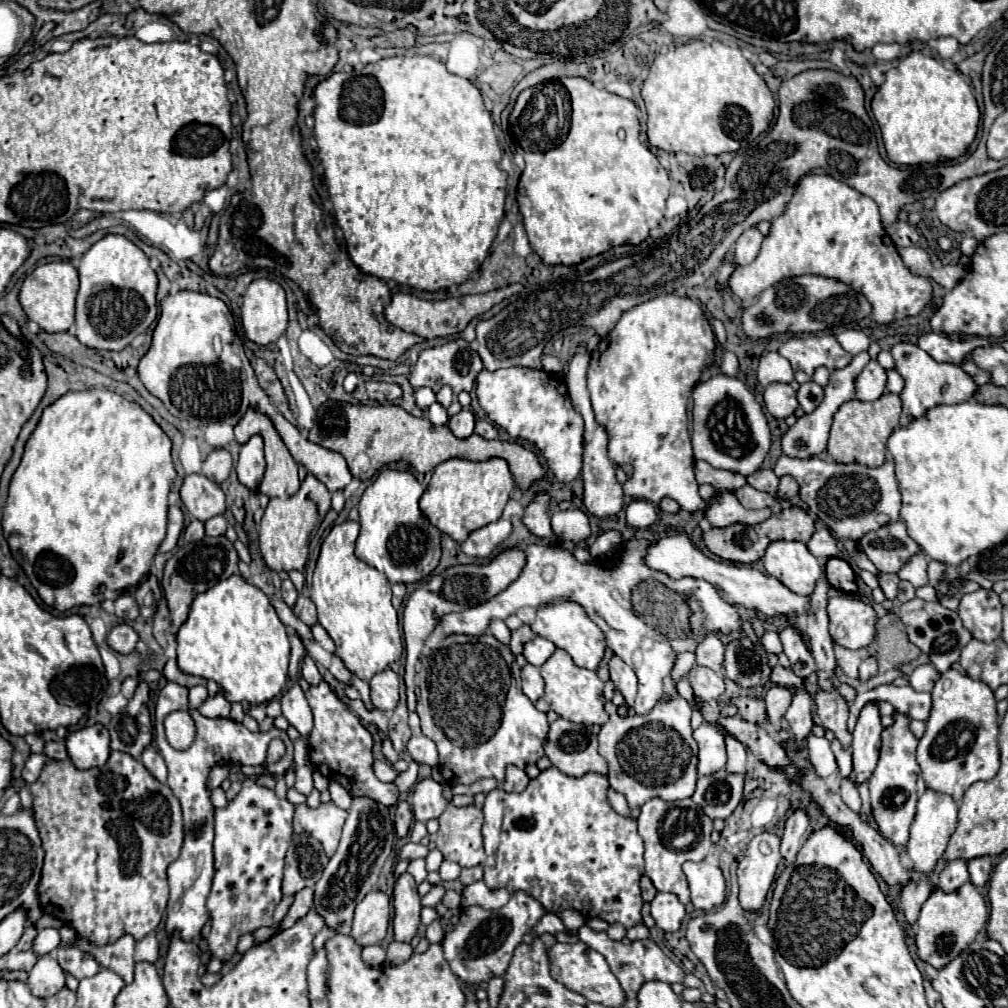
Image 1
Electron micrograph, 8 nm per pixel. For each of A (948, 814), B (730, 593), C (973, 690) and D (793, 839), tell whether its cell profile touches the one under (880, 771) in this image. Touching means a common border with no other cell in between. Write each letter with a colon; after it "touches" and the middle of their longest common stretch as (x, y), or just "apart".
A: touches (913, 817)
B: apart
C: touches (919, 766)
D: apart

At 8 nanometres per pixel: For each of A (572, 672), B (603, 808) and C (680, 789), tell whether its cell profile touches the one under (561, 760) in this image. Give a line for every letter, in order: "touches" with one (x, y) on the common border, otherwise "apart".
A: touches (573, 722)
B: touches (578, 776)
C: touches (602, 756)

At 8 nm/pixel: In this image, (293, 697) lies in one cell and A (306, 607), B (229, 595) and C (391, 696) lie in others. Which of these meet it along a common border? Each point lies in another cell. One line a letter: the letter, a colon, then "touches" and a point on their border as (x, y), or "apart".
A: apart
B: touches (284, 689)
C: apart

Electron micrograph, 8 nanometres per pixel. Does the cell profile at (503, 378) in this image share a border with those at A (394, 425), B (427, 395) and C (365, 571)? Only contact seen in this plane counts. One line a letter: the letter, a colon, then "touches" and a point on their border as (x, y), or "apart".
A: touches (524, 443)
B: apart
C: apart

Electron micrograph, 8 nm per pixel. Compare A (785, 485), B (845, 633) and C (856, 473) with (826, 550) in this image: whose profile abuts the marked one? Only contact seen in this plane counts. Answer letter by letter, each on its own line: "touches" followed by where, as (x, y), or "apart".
A: apart
B: apart
C: touches (830, 531)

